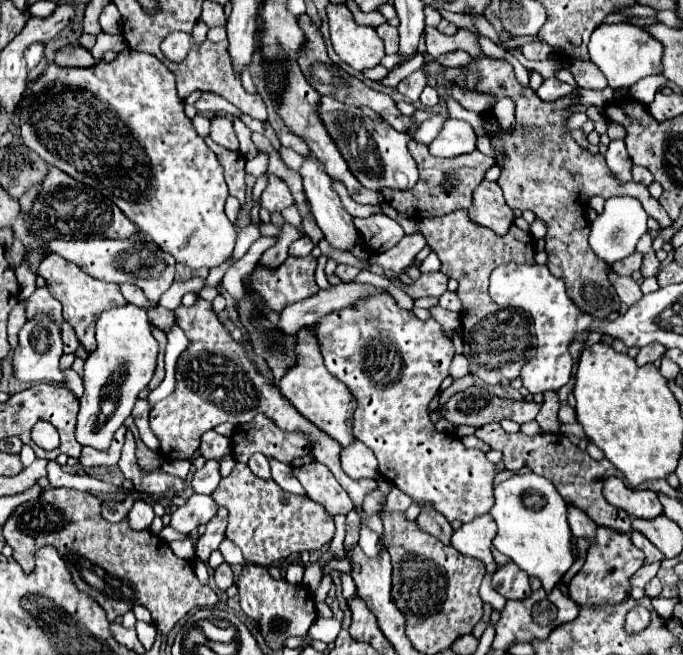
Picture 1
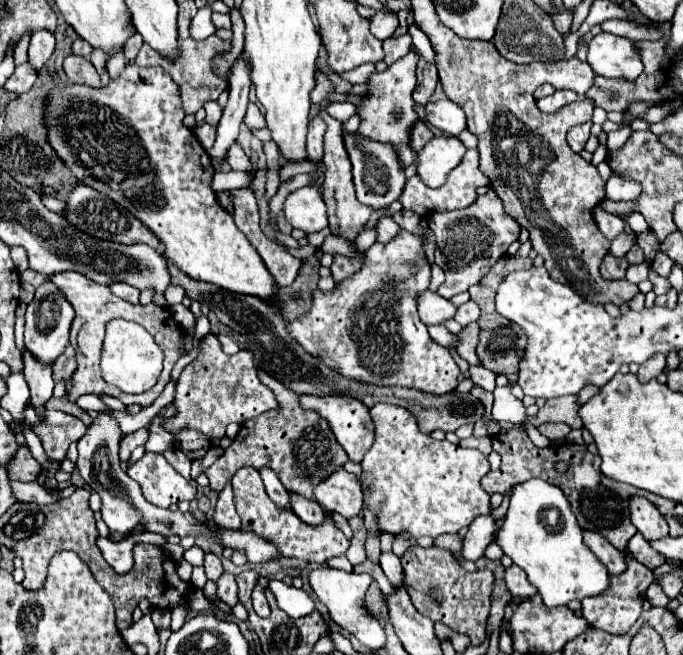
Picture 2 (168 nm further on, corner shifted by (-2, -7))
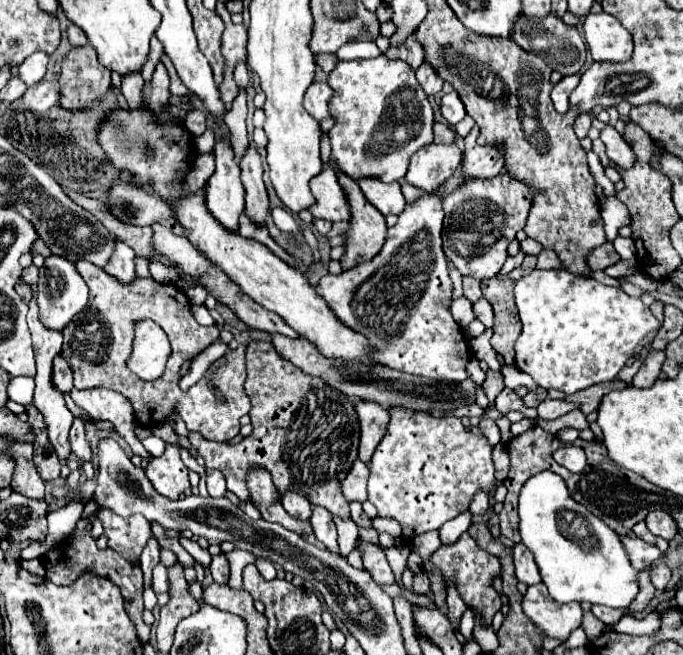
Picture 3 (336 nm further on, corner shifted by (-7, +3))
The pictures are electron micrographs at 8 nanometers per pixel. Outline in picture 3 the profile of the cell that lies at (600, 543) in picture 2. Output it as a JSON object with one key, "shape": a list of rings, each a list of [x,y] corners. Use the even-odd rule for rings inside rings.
{"shape":[[[624,536],[622,542],[624,542],[626,552],[630,554],[630,562],[632,562],[632,566],[634,566],[636,570],[648,568],[648,566],[652,566],[654,560],[658,560],[658,558],[664,556],[664,554],[658,550],[658,546],[646,544],[646,542],[640,540],[640,538],[628,538],[628,536]]]}

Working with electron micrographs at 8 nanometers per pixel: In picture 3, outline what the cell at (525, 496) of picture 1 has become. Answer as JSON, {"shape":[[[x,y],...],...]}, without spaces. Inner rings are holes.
{"shape":[[[538,472],[520,492],[520,536],[540,568],[550,596],[560,602],[590,602],[628,610],[638,594],[638,570],[630,564],[620,536],[598,516],[574,502],[564,480],[554,472]]]}

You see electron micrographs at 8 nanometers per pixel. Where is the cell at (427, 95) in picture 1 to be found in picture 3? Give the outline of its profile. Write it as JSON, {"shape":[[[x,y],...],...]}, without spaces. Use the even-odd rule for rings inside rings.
{"shape":[[[450,92],[450,94],[446,94],[446,96],[442,98],[442,106],[440,106],[440,110],[442,110],[442,116],[444,116],[452,126],[458,124],[458,122],[466,116],[464,104],[462,104],[462,100],[458,98],[456,92]]]}

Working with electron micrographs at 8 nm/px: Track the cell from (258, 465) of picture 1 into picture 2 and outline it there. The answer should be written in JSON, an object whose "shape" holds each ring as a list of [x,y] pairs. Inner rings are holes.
{"shape":[[[263,466],[263,468],[259,470],[259,474],[261,474],[261,480],[263,480],[263,484],[265,484],[265,490],[267,490],[269,498],[271,498],[277,506],[283,506],[283,508],[289,506],[289,492],[285,490],[285,486],[281,486],[277,474],[273,474],[273,470],[269,470],[267,466]]]}

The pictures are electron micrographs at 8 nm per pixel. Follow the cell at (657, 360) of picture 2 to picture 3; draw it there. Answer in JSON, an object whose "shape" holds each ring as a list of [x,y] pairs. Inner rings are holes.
{"shape":[[[650,350],[650,354],[648,354],[648,358],[644,360],[644,364],[642,364],[642,368],[638,370],[638,374],[634,376],[634,380],[632,380],[632,386],[636,386],[636,388],[650,388],[656,380],[658,380],[658,374],[660,374],[660,368],[662,368],[662,364],[664,364],[664,352],[656,352],[656,350]]]}

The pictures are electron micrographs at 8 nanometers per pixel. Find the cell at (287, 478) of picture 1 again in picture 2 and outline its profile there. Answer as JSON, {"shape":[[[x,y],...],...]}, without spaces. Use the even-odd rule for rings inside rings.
{"shape":[[[289,492],[289,500],[291,500],[291,508],[293,512],[307,524],[321,524],[323,522],[323,508],[315,502],[309,500],[301,494],[293,494]]]}

